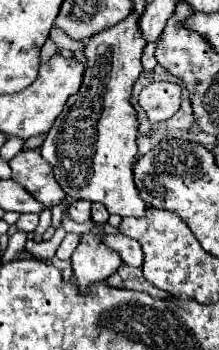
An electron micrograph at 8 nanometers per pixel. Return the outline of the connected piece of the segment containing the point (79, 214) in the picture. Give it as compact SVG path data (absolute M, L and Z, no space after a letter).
M74 200L68 208L68 216L74 222L86 222L90 220L90 202L88 200Z

